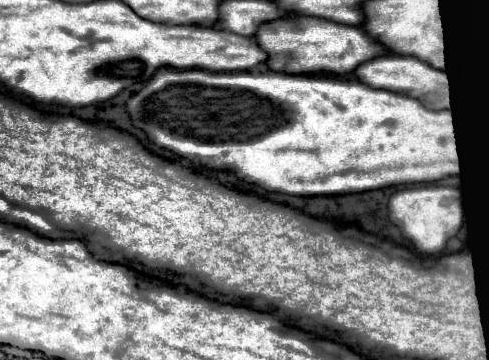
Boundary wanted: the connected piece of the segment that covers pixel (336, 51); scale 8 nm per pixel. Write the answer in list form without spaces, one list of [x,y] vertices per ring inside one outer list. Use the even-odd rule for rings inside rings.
[[[285,15],[275,21],[265,21],[255,33],[257,45],[267,53],[267,67],[273,71],[301,75],[301,73],[351,73],[365,59],[373,59],[385,53],[377,41],[369,39],[359,27],[333,23],[327,19],[305,17],[305,15]]]

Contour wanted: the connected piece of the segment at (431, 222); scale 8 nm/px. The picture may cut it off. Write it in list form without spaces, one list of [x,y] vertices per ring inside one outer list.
[[[421,185],[395,191],[389,197],[389,219],[395,223],[403,237],[413,243],[421,255],[439,255],[451,237],[455,237],[463,225],[463,197],[457,187],[445,185]]]

